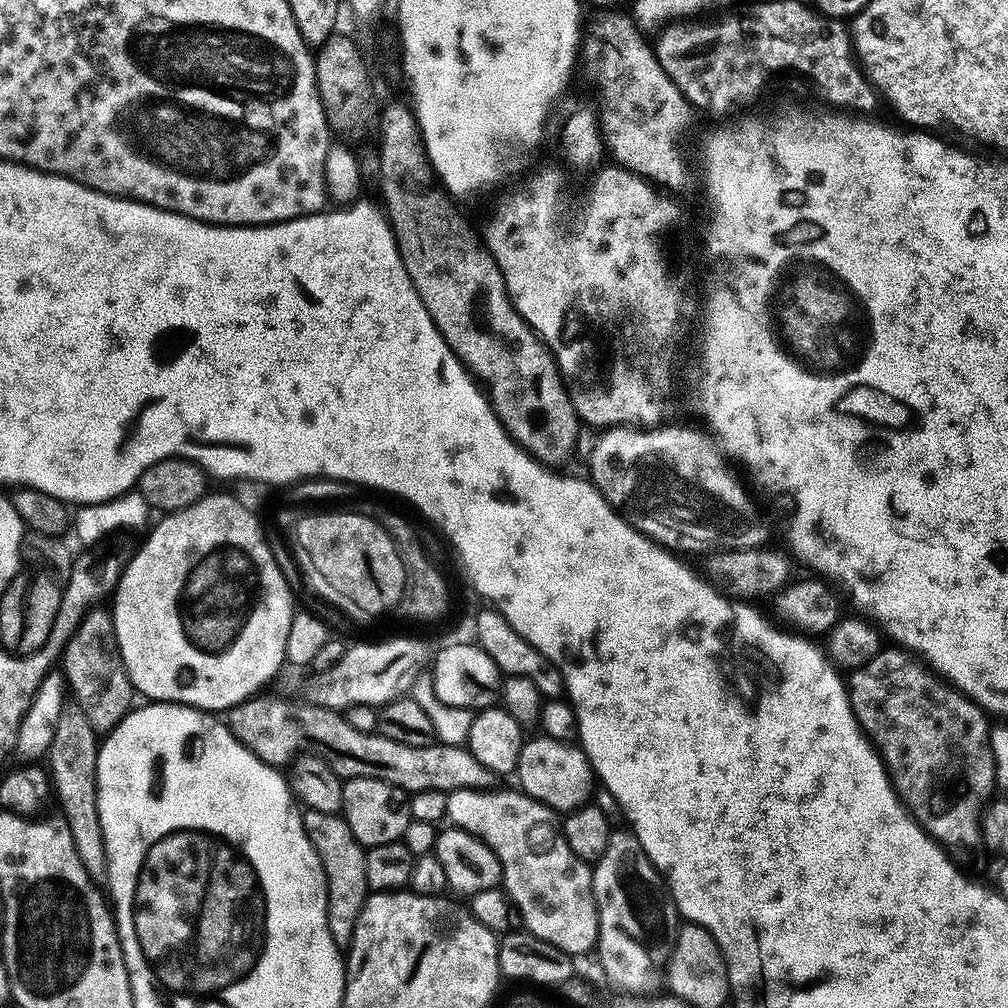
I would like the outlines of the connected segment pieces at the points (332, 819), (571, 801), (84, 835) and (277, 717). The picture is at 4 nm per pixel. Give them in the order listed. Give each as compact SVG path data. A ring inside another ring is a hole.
M309 808L303 813L303 818L306 834L326 874L330 934L338 947L347 950L354 938L354 926L358 922L358 914L362 914L362 906L368 901L370 895L366 882L366 858L364 857L366 849L358 842L358 838L354 838L343 815Z
M537 734L533 740L532 737L525 739L515 775L520 776L519 791L525 792L530 798L534 798L538 802L542 802L557 814L575 812L576 809L585 807L594 796L594 787L592 788L594 773L584 749L575 743L555 740L543 734Z
M77 706L65 707L54 726L54 742L50 742L48 747L46 771L55 799L60 799L60 808L64 811L63 823L68 825L70 838L74 838L74 850L78 850L78 858L82 858L82 866L86 866L92 879L100 882L107 877L108 863L102 838L102 822L98 822L97 751L98 735L86 720L86 714Z
M262 697L244 700L238 706L229 708L226 713L226 723L234 738L238 738L242 746L249 748L258 759L267 764L284 766L297 754L317 756L318 759L325 760L332 771L341 778L378 778L382 782L390 782L404 789L409 794L422 790L442 790L449 793L463 788L492 790L497 787L497 773L482 766L482 762L478 762L478 758L474 758L474 754L470 754L467 747L439 742L426 746L406 746L402 742L394 742L376 732L354 730L354 726L350 726L347 715L341 714L337 709L314 706L307 702L287 704L284 700L266 700Z

